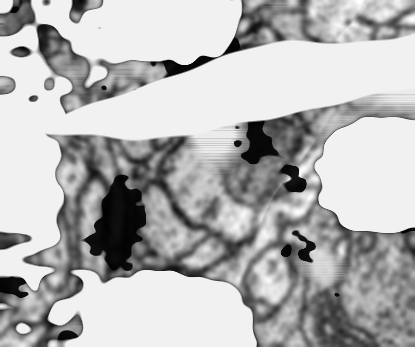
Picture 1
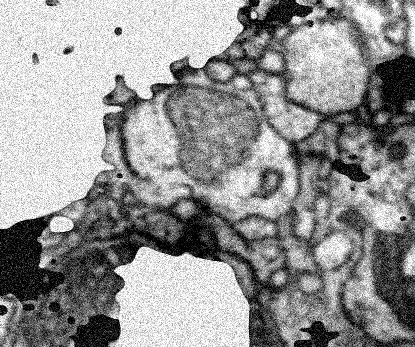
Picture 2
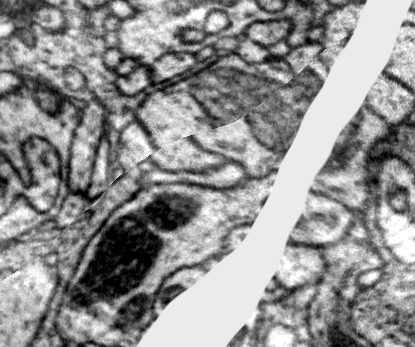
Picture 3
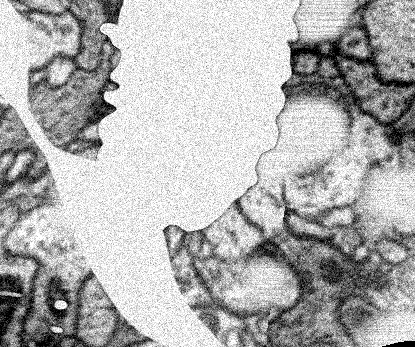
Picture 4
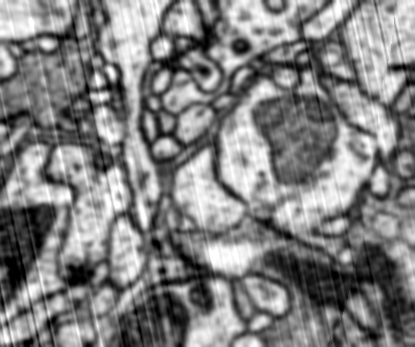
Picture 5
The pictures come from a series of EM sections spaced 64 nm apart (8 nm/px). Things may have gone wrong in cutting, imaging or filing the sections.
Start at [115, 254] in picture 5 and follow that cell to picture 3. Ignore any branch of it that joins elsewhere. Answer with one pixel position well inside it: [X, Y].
[94, 122]

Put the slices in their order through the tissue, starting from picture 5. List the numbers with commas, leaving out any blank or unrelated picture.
5, 4, 2, 1, 3

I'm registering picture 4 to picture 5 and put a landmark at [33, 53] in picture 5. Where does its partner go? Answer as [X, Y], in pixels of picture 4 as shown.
[38, 92]

